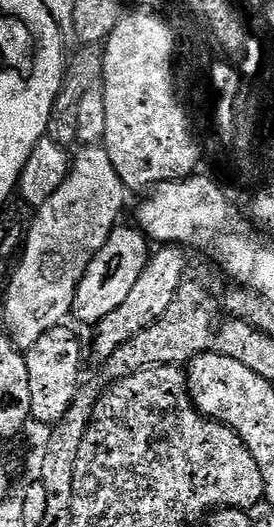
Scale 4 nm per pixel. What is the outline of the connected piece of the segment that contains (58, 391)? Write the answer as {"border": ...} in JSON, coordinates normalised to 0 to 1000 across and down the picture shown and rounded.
{"border":[[[248,615],[212,617],[164,628],[120,658],[91,666],[91,685],[106,710],[106,753],[113,793],[124,801],[190,806],[234,791],[296,731],[288,700],[296,696],[296,658],[277,632]]]}

